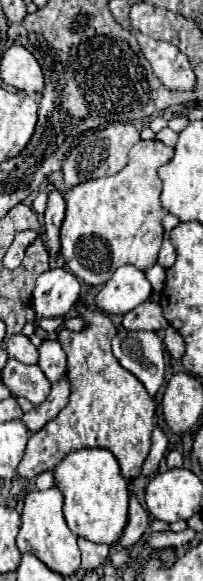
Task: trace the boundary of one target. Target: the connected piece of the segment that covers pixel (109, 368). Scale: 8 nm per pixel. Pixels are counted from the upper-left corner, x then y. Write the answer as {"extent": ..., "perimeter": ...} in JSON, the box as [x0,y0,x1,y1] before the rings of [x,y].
{"extent":[18,304,156,478],"perimeter":[[[82,304],[78,312],[88,322],[86,330],[62,330],[58,334],[58,342],[68,356],[68,378],[72,382],[70,402],[42,430],[30,436],[26,454],[18,466],[18,474],[24,478],[34,478],[46,470],[54,470],[66,458],[66,454],[98,446],[116,456],[124,478],[138,478],[150,450],[156,400],[148,394],[144,384],[114,358],[110,340],[116,334],[116,328],[112,320],[104,312],[90,312]]]}

